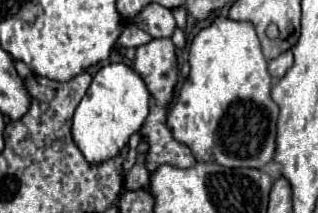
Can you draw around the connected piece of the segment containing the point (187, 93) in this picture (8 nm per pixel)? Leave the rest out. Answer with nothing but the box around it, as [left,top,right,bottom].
[167,19,279,169]

